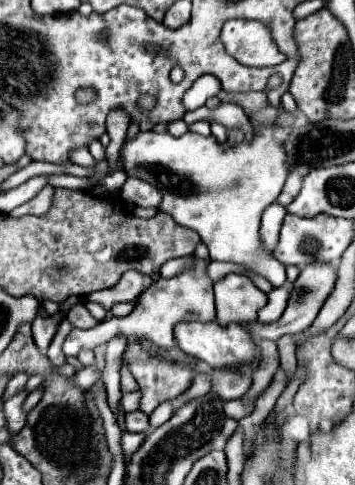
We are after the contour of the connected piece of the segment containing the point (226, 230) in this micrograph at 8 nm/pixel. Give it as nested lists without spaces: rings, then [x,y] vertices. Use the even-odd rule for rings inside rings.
[[[274,125],[262,127],[258,133],[254,133],[254,139],[250,143],[244,141],[236,147],[220,145],[212,135],[204,137],[192,131],[182,137],[172,137],[170,133],[156,131],[138,131],[134,139],[124,139],[120,149],[120,161],[128,175],[152,183],[164,195],[160,211],[170,213],[176,223],[194,229],[206,243],[212,261],[246,265],[248,269],[266,277],[274,287],[282,287],[286,283],[284,265],[278,263],[274,255],[262,247],[262,239],[258,233],[262,211],[276,201],[288,177],[288,163],[282,147],[282,137]]]

